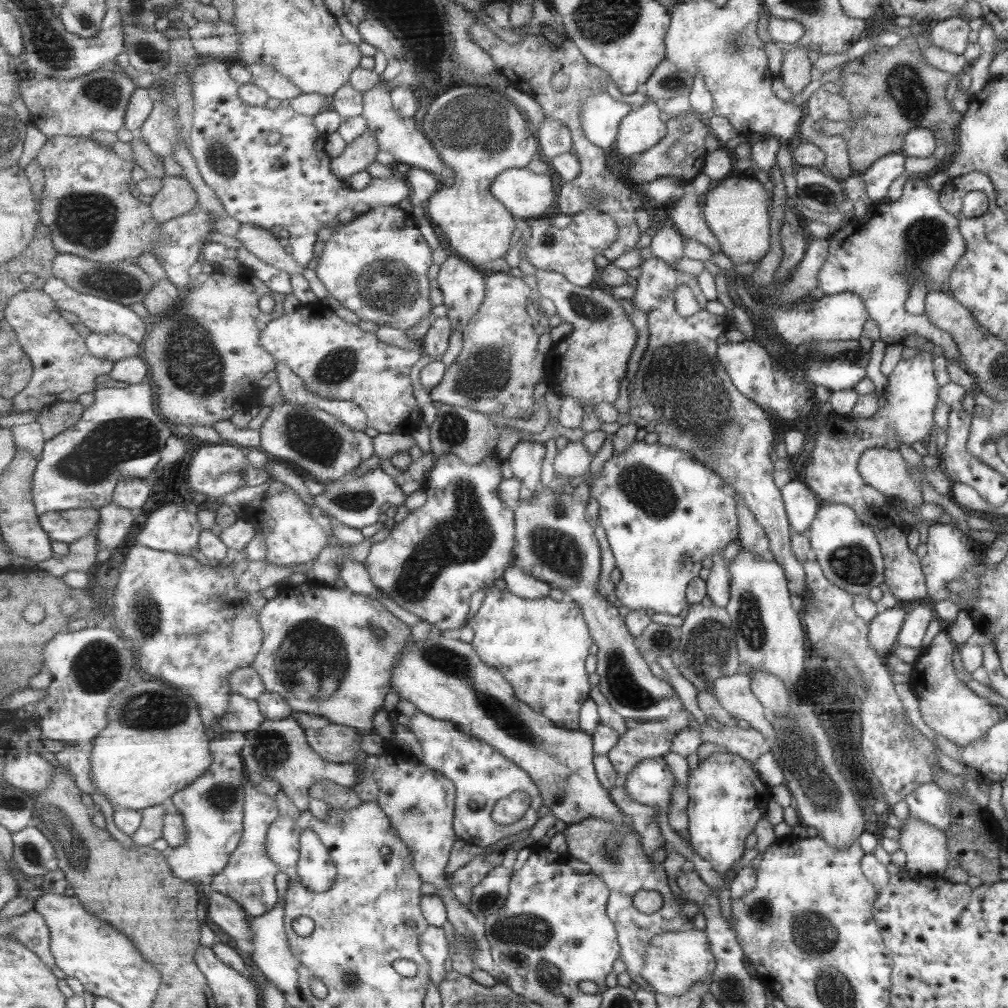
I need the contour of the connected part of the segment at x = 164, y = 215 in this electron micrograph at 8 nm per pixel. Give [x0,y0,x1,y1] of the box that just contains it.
[151,175,200,223]

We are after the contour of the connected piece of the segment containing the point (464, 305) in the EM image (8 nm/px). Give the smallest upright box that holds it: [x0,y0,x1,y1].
[437,254,488,331]

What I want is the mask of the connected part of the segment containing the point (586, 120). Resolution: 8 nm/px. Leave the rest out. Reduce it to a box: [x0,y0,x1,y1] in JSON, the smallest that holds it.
[582,91,631,150]

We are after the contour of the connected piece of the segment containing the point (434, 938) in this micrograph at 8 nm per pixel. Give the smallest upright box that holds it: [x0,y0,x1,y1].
[423,926,452,987]

